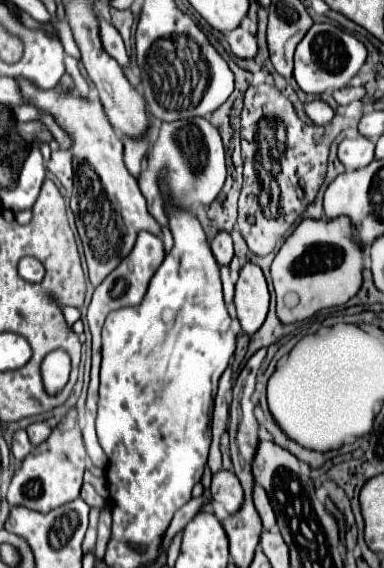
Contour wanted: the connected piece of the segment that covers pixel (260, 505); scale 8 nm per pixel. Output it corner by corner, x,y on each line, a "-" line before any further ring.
259,484
255,486
253,490
253,500
255,500
255,508
263,520
263,528
265,530
273,530
277,524
275,524
275,512
269,504
269,498
267,498
267,492
263,492
263,488
259,488

